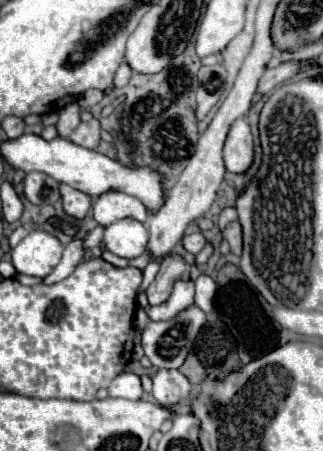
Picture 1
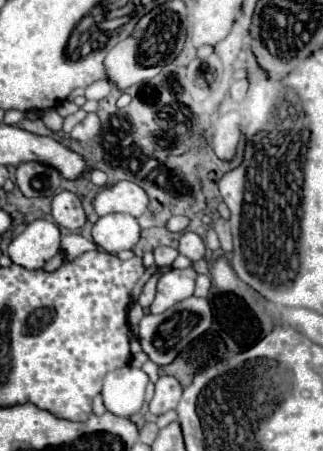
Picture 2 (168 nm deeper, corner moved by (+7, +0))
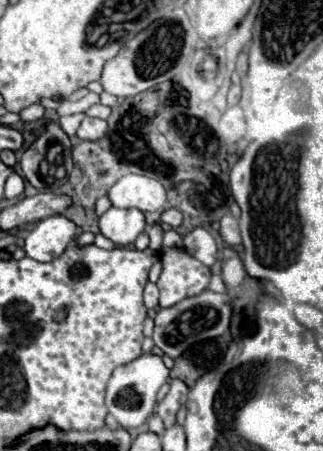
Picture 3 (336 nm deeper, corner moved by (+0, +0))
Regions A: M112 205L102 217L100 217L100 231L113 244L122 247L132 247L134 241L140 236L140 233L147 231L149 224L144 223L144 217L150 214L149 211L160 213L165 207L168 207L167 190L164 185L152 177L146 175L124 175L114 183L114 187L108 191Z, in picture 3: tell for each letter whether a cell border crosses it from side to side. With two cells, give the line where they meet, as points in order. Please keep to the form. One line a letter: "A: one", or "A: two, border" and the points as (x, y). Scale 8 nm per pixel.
A: two, border (116, 207), (134, 207), (146, 214)

